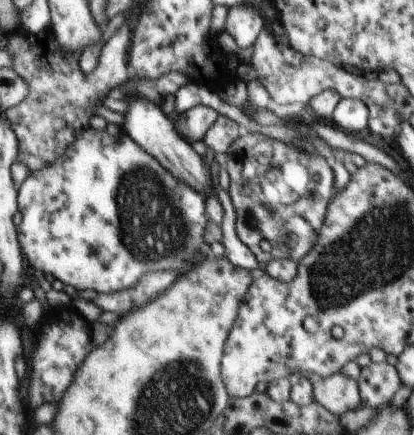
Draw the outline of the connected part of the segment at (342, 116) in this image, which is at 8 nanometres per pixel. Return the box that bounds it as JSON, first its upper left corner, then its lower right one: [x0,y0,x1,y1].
[330,97,369,132]

